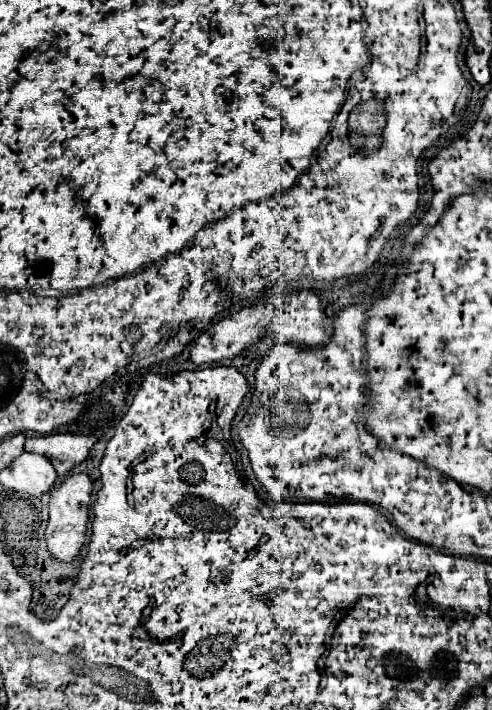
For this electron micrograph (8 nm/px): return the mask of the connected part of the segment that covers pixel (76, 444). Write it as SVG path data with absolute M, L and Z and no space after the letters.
M46 434L46 436L28 436L26 452L42 454L52 460L60 476L68 476L70 470L82 464L92 446L98 442L96 436L76 436L76 434Z

